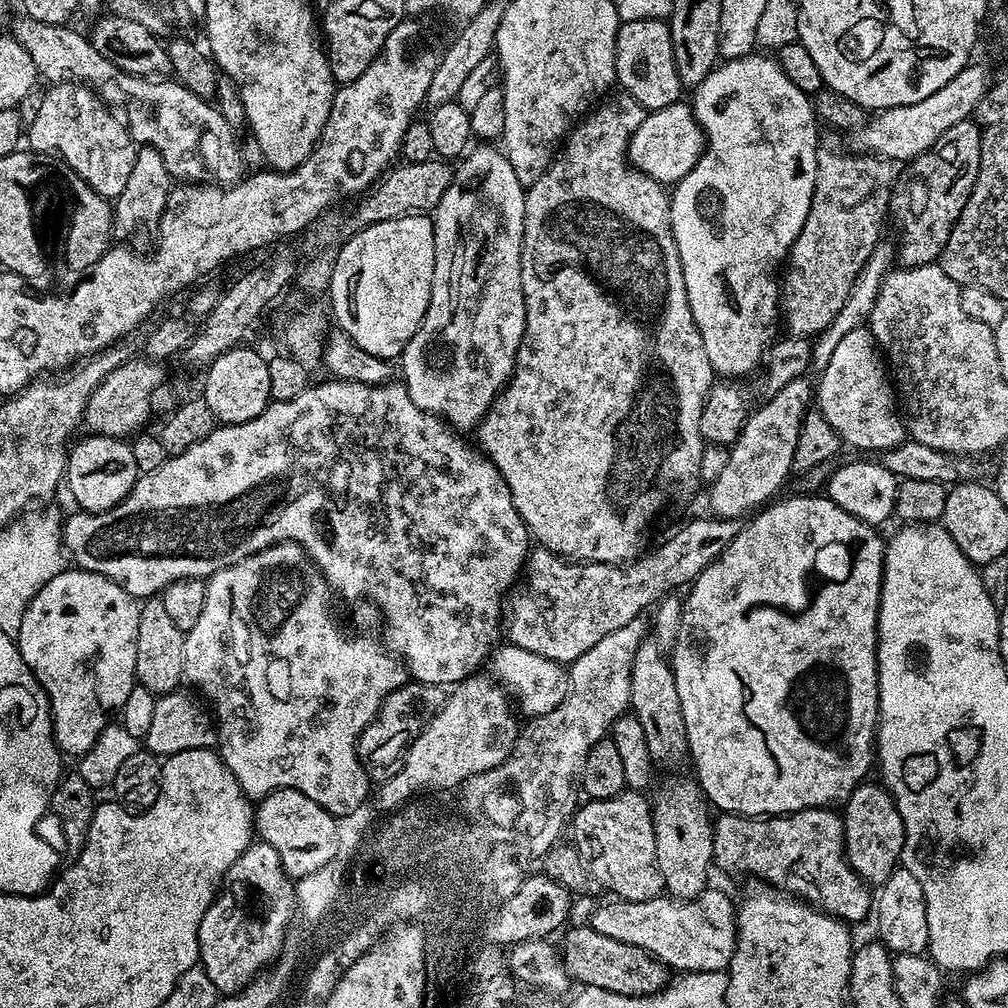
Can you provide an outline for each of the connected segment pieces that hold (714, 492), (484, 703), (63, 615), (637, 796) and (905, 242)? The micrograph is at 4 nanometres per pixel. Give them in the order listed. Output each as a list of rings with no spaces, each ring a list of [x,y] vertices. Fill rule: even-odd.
[[[808,378],[792,380],[767,398],[769,400],[745,420],[740,437],[731,445],[729,452],[732,453],[728,461],[721,466],[708,492],[711,515],[717,518],[740,518],[743,512],[751,513],[759,509],[771,501],[777,495],[775,492],[787,482],[788,476],[793,475],[792,463],[794,450],[798,446],[798,434],[805,413],[810,408],[808,403],[814,400],[813,381],[811,384]]]
[[[486,674],[485,676],[480,675],[470,675],[453,685],[453,688],[444,699],[443,706],[436,712],[436,715],[431,717],[418,738],[412,740],[411,746],[405,752],[405,756],[401,761],[399,771],[391,779],[383,781],[377,787],[379,790],[377,794],[375,791],[374,800],[376,796],[376,802],[379,808],[384,810],[383,812],[393,812],[402,808],[416,795],[424,794],[426,790],[455,789],[463,779],[469,778],[476,773],[497,769],[505,758],[508,757],[518,739],[517,729],[514,730],[512,728],[514,724],[512,716],[506,711],[510,706],[508,702],[509,697],[505,689],[498,685],[493,677]]]
[[[75,566],[60,572],[54,578],[50,578],[50,582],[46,582],[46,586],[42,586],[42,590],[38,590],[38,594],[34,594],[30,606],[26,606],[26,614],[22,614],[22,626],[17,630],[14,639],[26,666],[34,674],[36,681],[44,687],[44,693],[48,696],[48,705],[52,711],[52,734],[56,738],[56,746],[61,753],[68,755],[69,752],[74,758],[84,757],[94,746],[95,740],[103,728],[113,719],[112,711],[115,713],[123,707],[132,688],[138,684],[136,678],[136,639],[138,638],[139,613],[140,604],[137,597],[126,594],[126,590],[121,584],[116,584],[110,578],[97,572],[88,572],[84,568]]]
[[[625,790],[614,798],[581,803],[571,817],[571,828],[574,845],[601,889],[609,888],[613,897],[630,902],[646,902],[665,891],[656,857],[652,806],[643,791]]]
[[[969,118],[954,122],[942,138],[928,151],[907,165],[908,177],[901,179],[892,189],[890,220],[900,231],[898,260],[905,268],[935,264],[944,253],[952,228],[958,222],[974,182],[978,178],[982,158],[982,134],[979,123]]]

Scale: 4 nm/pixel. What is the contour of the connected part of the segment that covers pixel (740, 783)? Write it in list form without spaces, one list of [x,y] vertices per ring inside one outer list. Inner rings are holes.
[[[808,495],[812,496],[777,499],[757,511],[751,517],[753,520],[741,527],[734,542],[730,542],[730,546],[726,546],[726,550],[702,570],[700,577],[692,581],[687,589],[688,596],[683,597],[681,626],[670,649],[670,663],[678,686],[678,702],[682,702],[682,718],[686,718],[690,764],[696,767],[694,779],[704,791],[709,805],[713,809],[720,808],[716,810],[724,814],[787,816],[803,808],[836,806],[847,800],[858,785],[865,783],[867,776],[864,775],[874,768],[876,729],[880,719],[876,631],[886,540],[876,533],[879,531],[873,525],[854,518],[854,514],[846,514],[846,510],[829,500],[827,495]]]

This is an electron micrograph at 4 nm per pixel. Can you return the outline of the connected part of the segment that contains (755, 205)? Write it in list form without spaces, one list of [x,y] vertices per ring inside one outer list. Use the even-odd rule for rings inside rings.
[[[751,54],[721,63],[694,89],[696,97],[690,100],[690,107],[692,113],[696,115],[696,121],[704,129],[706,137],[704,153],[698,158],[694,170],[690,170],[690,174],[686,174],[686,178],[682,178],[670,192],[672,237],[676,240],[682,262],[688,305],[700,331],[708,361],[712,364],[712,371],[724,378],[744,378],[740,376],[750,375],[755,368],[757,371],[761,367],[768,349],[777,339],[776,323],[779,325],[782,320],[782,288],[777,277],[776,280],[772,277],[772,271],[776,267],[779,269],[787,261],[792,244],[802,230],[802,222],[806,222],[806,214],[810,214],[810,202],[814,194],[814,178],[816,177],[816,149],[818,147],[816,127],[818,127],[818,121],[813,101],[810,99],[809,93],[798,90],[798,86],[794,86],[794,82],[790,82],[790,78],[786,78],[786,74],[782,72],[780,65],[771,55],[760,55],[764,56]]]

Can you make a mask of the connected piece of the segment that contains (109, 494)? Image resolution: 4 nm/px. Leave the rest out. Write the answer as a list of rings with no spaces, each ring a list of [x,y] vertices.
[[[85,435],[85,440],[80,440],[71,446],[68,455],[66,486],[68,492],[76,499],[75,507],[86,512],[105,512],[110,510],[118,502],[122,502],[130,494],[138,477],[141,475],[138,466],[134,462],[131,443],[127,439],[118,436],[94,436]]]

